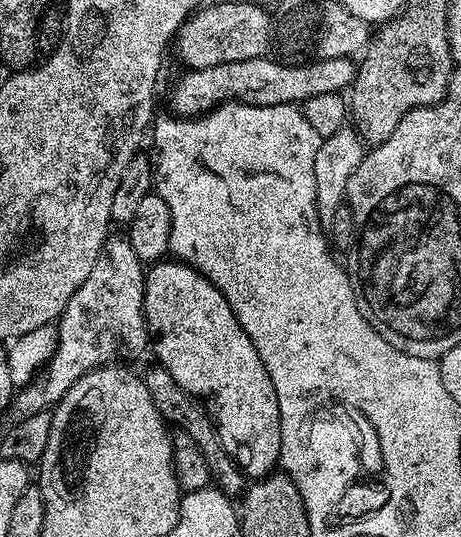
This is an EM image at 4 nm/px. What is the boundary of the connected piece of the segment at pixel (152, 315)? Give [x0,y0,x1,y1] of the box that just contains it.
[144,259,280,479]

